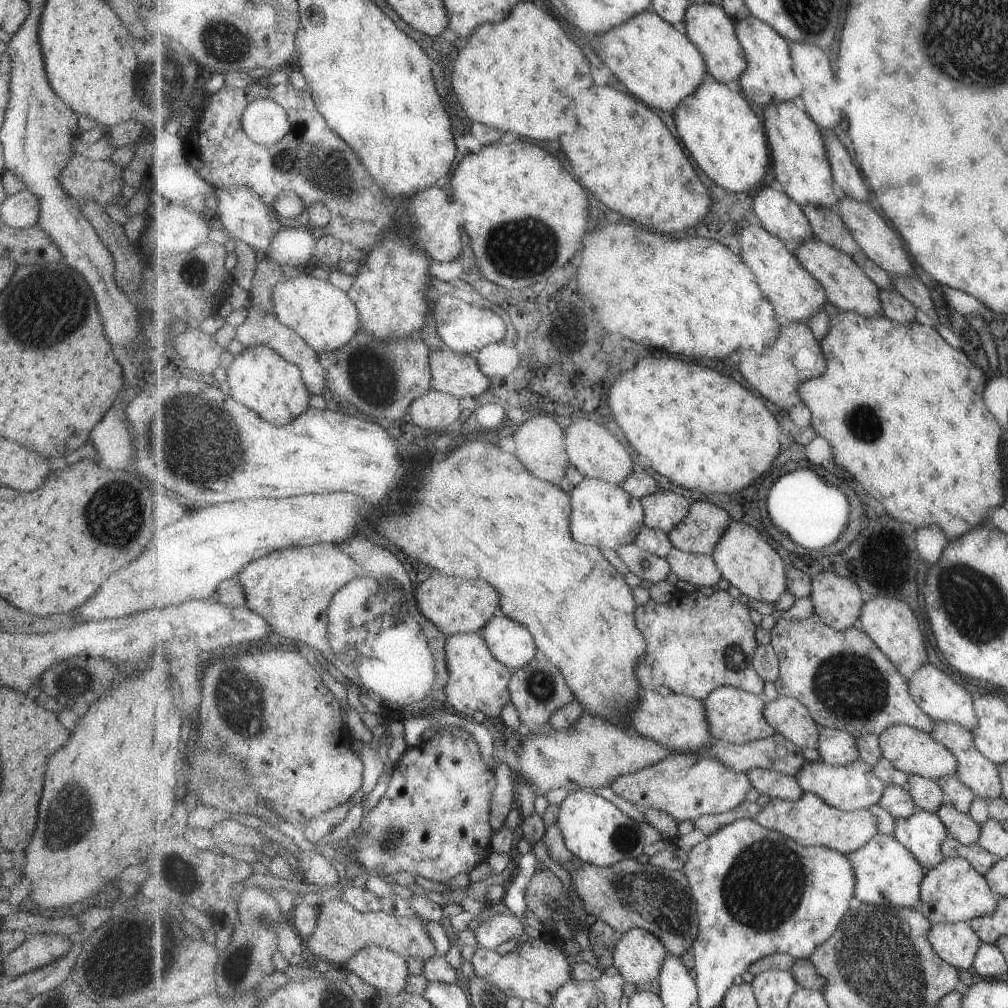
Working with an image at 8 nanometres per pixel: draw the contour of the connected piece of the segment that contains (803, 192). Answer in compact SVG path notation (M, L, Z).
M793 101L768 104L763 110L764 125L772 150L773 167L783 190L801 206L837 206L842 193L836 186L823 129L807 112L797 108Z

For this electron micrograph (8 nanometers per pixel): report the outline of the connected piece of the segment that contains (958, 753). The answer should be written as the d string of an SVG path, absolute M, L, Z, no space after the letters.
M939 721L932 737L957 757L957 778L979 798L1001 794L999 766L985 757L973 744L971 731L953 721Z

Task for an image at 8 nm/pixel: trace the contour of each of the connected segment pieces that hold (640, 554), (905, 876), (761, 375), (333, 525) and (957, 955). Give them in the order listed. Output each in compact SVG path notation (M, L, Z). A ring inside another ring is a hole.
M636 542L624 544L617 550L621 560L625 562L628 570L639 579L649 580L651 583L667 580L671 565L665 556L647 552Z
M877 833L863 848L847 856L852 860L856 872L855 897L861 903L921 908L921 883L927 870L893 835Z
M805 321L781 322L783 330L781 336L778 336L769 348L761 356L755 356L749 352L743 358L741 372L747 378L747 382L759 390L767 400L783 406L783 408L793 408L793 406L803 406L804 400L797 388L802 382L809 380L811 377L821 376L828 367L827 357L825 356L822 344L813 334L812 328Z
M333 492L273 500L251 498L187 512L179 522L163 530L163 538L161 530L155 530L155 538L149 540L137 560L111 572L101 588L87 602L77 606L77 618L81 622L119 618L141 610L163 610L171 604L183 604L185 600L209 598L225 579L239 574L249 562L277 549L317 542L343 542L355 532L357 520L369 508L371 504L361 496Z
M935 923L929 940L937 954L955 968L970 968L979 950L979 934L966 923Z

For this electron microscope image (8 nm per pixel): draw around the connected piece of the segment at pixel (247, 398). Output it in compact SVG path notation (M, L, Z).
M269 345L244 348L234 357L228 370L227 382L233 398L265 416L271 424L278 427L291 424L309 408L312 394L303 380L299 365L288 361Z

